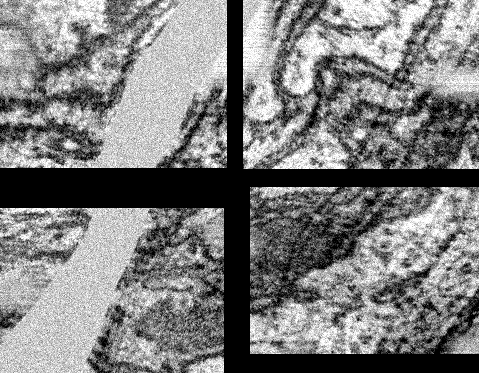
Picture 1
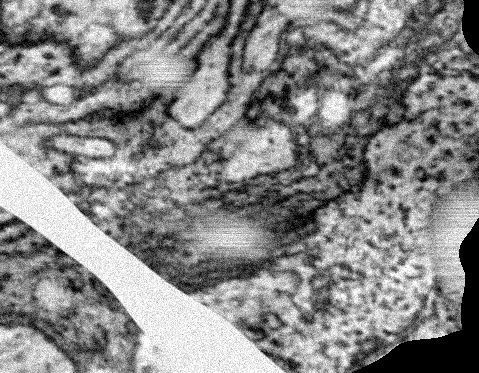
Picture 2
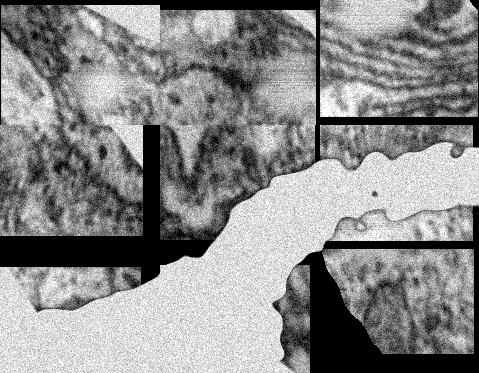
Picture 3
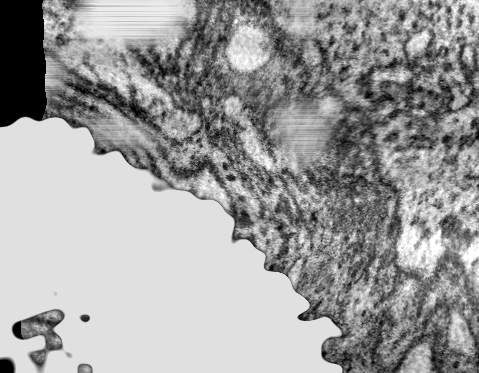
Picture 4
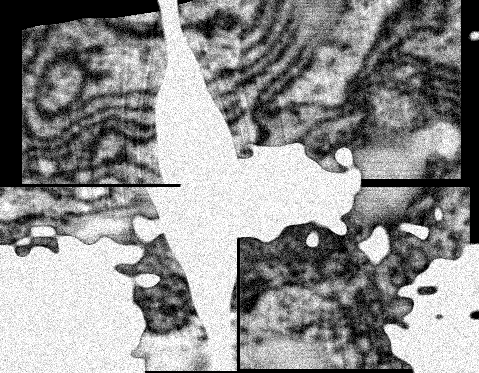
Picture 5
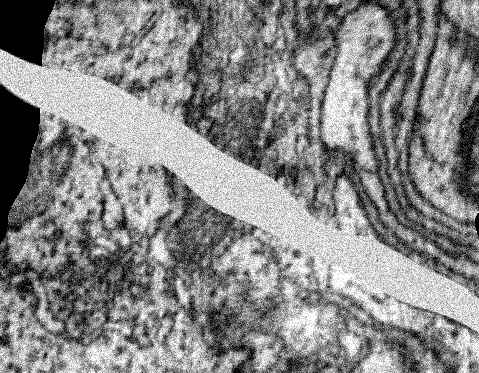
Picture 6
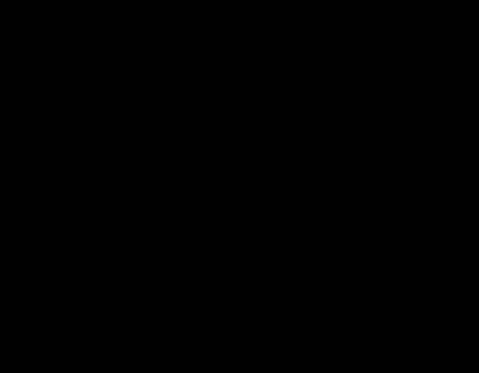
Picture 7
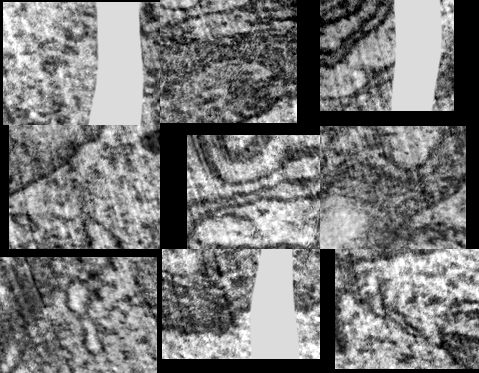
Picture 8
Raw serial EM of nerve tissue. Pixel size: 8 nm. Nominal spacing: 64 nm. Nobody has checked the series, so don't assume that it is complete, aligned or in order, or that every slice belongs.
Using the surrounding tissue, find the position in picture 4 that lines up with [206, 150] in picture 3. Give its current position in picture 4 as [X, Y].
[420, 316]

